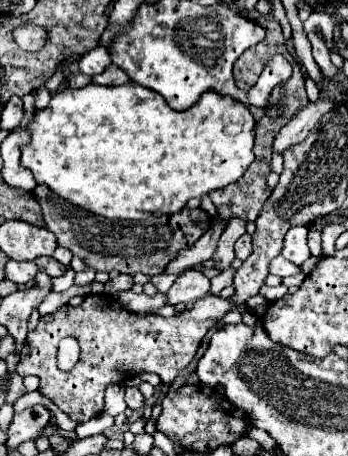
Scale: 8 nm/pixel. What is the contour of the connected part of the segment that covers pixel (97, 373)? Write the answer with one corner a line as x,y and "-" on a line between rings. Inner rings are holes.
89,295
81,307
65,305
39,319
37,329
27,333
29,357
17,363
17,373
21,377
37,375
41,379
41,395
49,397
75,423
83,423
103,411
105,387
113,381
125,381
129,369
155,373
161,383
171,385
193,361
205,333
219,325
233,307
235,305
229,299
205,295
193,305
193,309
183,311
181,315
139,317
123,309
123,305
111,295
-
65,337
75,337
81,347
79,361
71,371
59,371
55,363
57,345

